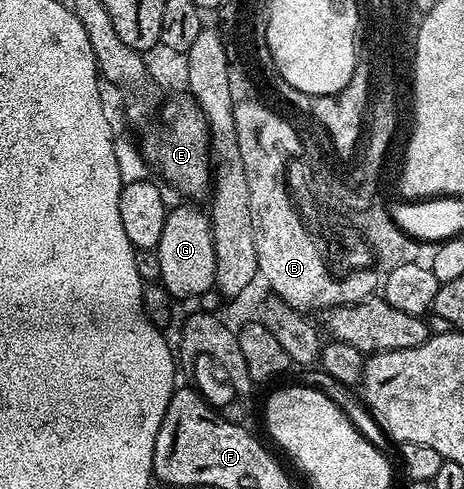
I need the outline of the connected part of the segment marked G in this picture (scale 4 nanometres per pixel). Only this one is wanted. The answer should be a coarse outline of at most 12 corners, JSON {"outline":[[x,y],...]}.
{"outline":[[195,203],[169,207],[154,249],[176,300],[213,291],[214,234]]}

